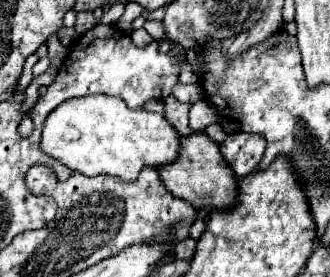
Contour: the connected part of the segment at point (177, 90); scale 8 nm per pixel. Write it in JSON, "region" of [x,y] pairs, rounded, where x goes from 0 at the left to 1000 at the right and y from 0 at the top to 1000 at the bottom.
{"region":[[[533,296],[527,318],[521,318],[521,339],[527,339],[545,368],[558,368],[558,375],[588,375],[588,368],[600,368],[600,361],[618,354],[606,296],[594,296],[594,303],[552,303],[552,296]]]}

